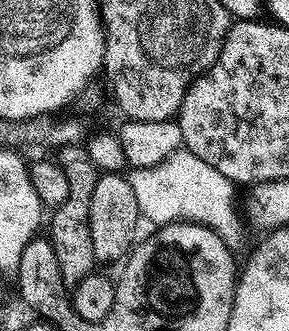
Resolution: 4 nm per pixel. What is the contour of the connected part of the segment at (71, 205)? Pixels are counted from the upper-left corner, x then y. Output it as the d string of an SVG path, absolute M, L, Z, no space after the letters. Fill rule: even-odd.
M65 143L55 154L63 175L67 175L67 199L52 210L53 218L48 218L47 238L54 245L56 258L59 259L60 274L63 283L68 287L76 287L88 273L95 269L95 247L91 247L91 227L89 226L89 208L91 194L97 189L99 170L91 159L88 148L81 143ZM81 144L81 145L77 145Z

